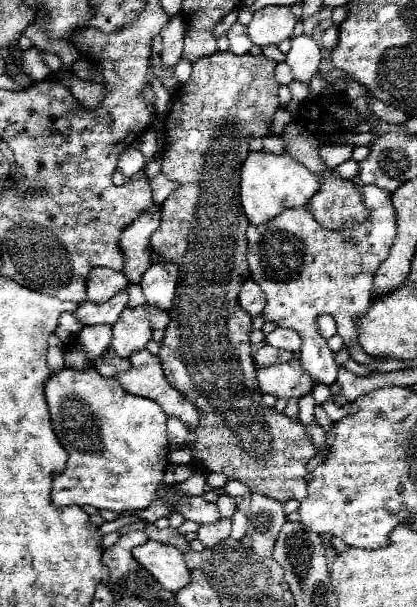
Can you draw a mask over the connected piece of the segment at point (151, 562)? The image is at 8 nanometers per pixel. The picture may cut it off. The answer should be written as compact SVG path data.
M147 541L133 549L135 561L145 567L167 591L179 591L191 579L191 571L183 561L183 553L159 541Z

